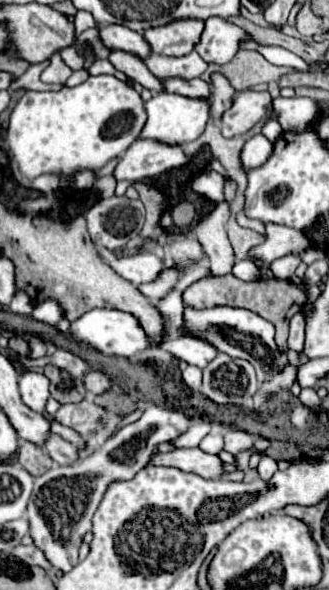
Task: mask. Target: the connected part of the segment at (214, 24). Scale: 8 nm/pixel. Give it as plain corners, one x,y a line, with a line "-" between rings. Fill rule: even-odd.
207,18
201,38
195,44
195,50
205,62
227,64
239,50
241,40
251,40
251,38
239,26
221,18

